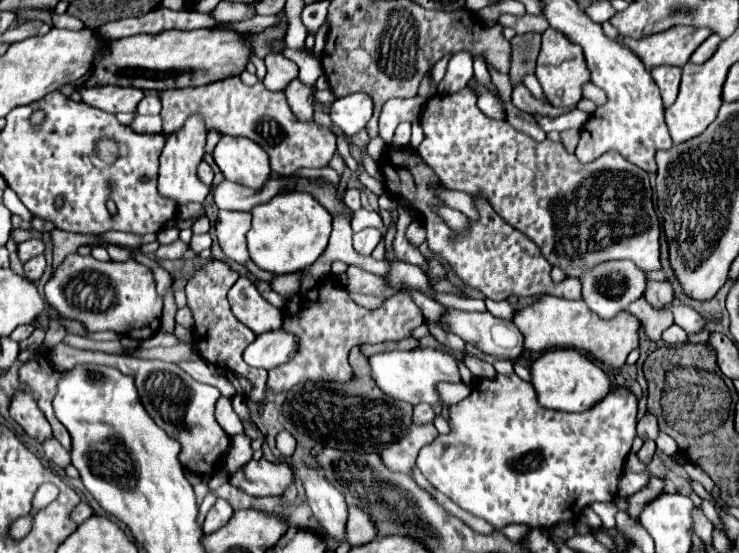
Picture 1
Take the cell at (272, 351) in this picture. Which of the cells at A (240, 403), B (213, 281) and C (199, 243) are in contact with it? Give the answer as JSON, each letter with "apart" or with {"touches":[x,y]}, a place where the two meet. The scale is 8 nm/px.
{"A":"apart","B":{"touches":[247,362]},"C":"apart"}

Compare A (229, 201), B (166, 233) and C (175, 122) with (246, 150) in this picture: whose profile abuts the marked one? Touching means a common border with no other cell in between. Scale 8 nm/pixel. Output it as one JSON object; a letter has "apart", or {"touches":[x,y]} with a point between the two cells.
{"A":{"touches":[247,186]},"B":"apart","C":{"touches":[255,143]}}

